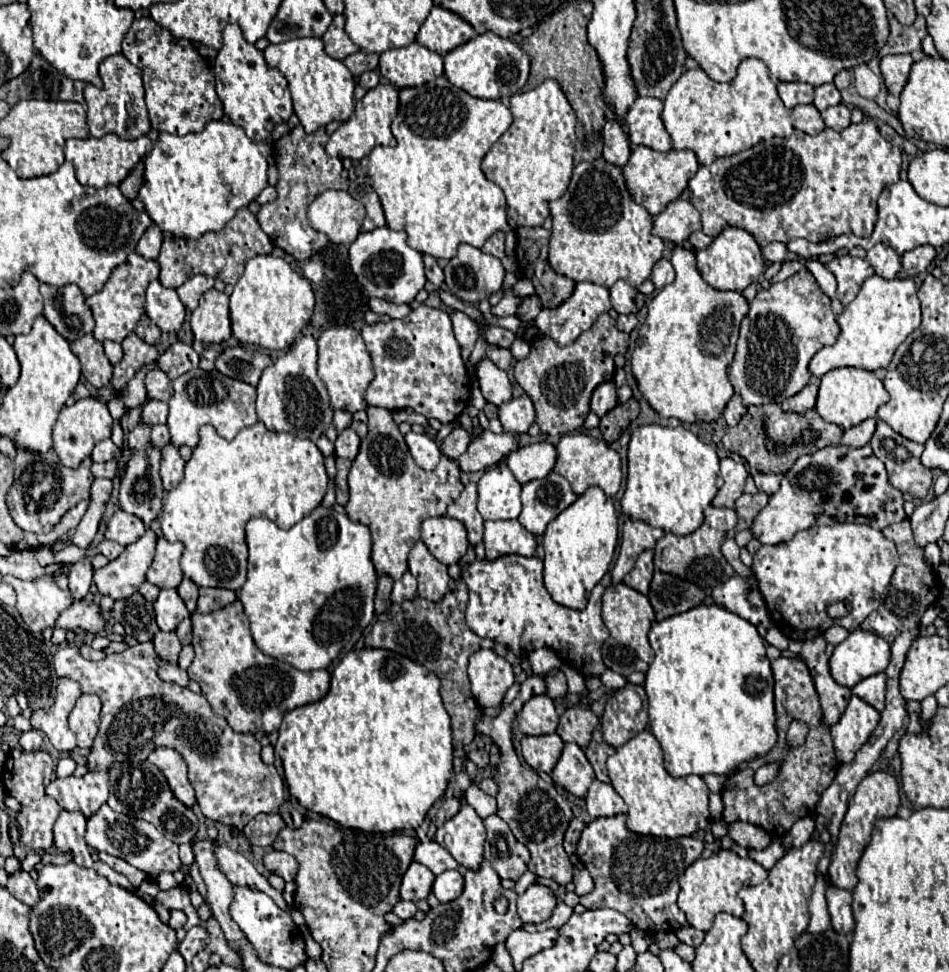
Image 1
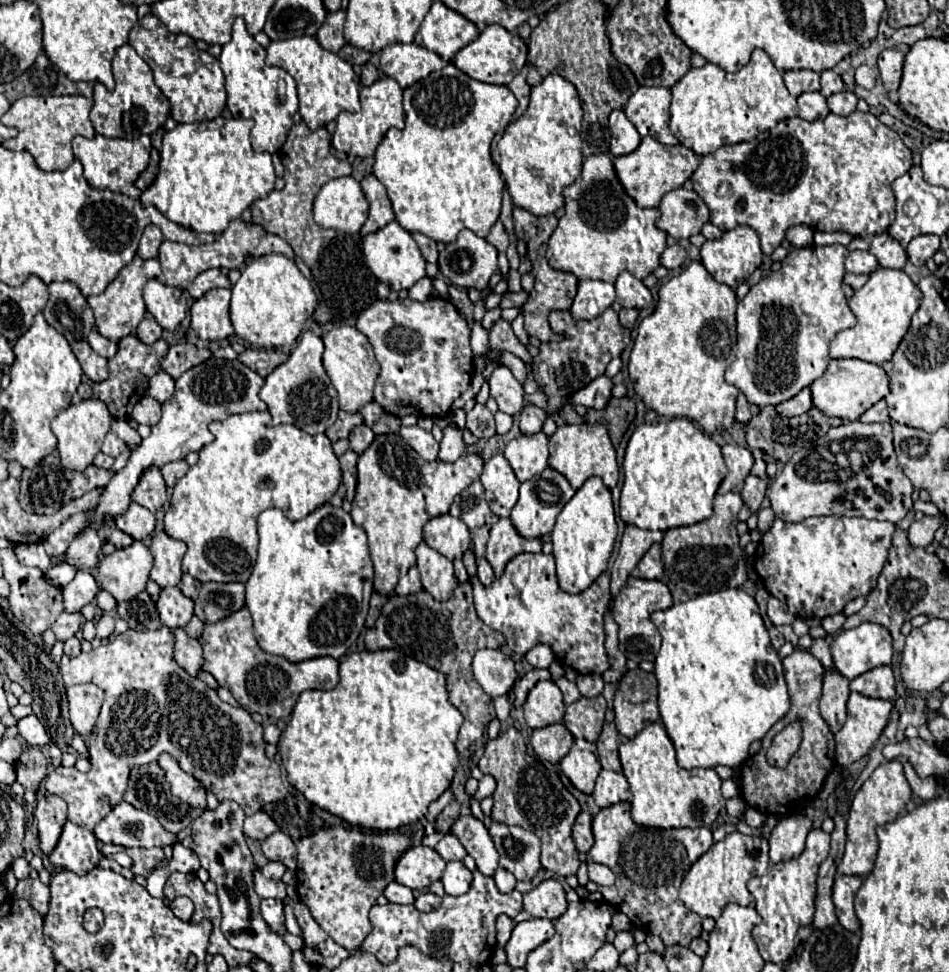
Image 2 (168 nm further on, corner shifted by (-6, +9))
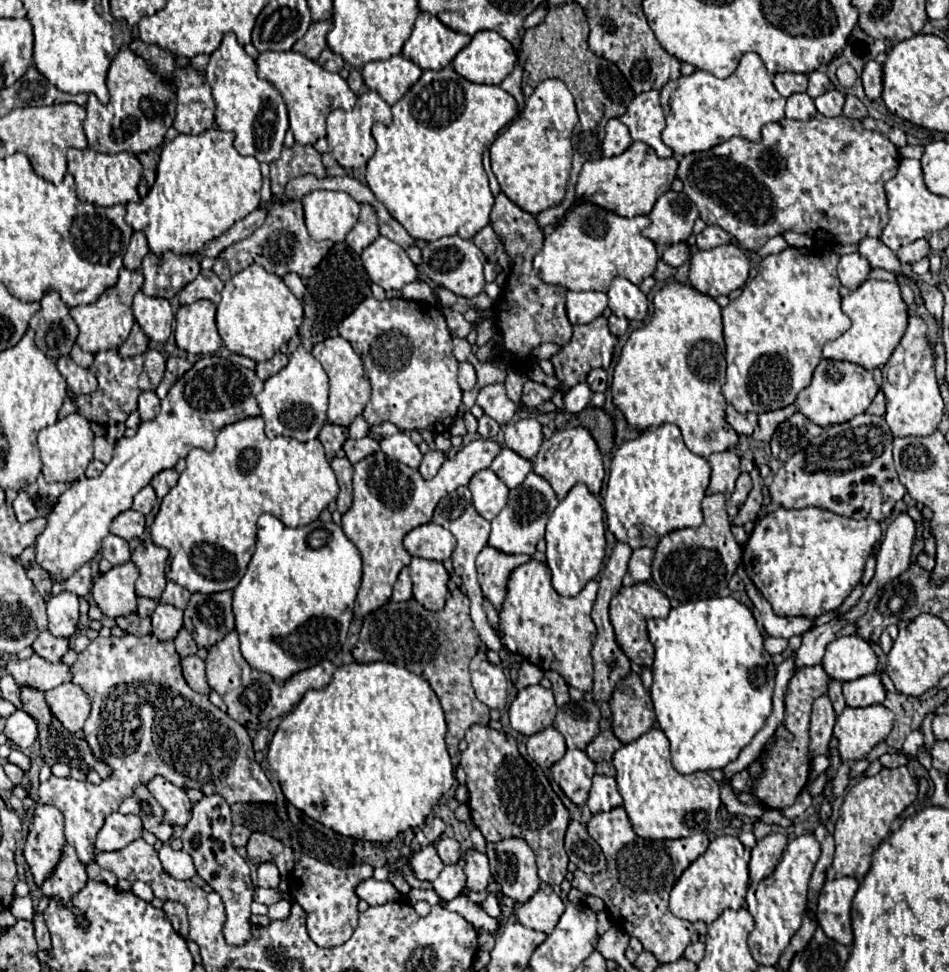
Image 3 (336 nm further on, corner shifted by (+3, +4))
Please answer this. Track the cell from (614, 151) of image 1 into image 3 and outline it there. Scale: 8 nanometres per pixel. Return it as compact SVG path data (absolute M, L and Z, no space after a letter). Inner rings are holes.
M610 119L606 123L606 137L602 141L604 157L622 155L630 145L632 145L632 137L628 133L628 127L622 125L618 119Z

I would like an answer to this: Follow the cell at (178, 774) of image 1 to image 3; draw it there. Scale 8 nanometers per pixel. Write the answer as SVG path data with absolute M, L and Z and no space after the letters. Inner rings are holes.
M156 775L154 779L150 779L148 789L156 797L156 801L160 801L160 805L164 807L164 813L170 825L184 827L188 823L192 803L182 787L176 787L162 775Z

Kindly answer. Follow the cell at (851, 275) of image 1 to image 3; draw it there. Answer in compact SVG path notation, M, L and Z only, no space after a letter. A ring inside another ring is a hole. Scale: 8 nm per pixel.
M850 253L850 255L840 257L838 277L842 285L846 285L850 291L858 289L866 281L868 273L870 273L870 265L860 253Z

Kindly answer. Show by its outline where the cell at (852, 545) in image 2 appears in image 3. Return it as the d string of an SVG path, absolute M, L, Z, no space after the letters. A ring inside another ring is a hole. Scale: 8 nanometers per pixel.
M776 509L756 521L754 531L742 553L742 565L756 589L772 605L776 615L816 619L824 613L838 609L842 601L852 593L852 589L860 583L864 565L880 537L882 531L876 521L856 521L848 517L838 517L834 513L824 513L824 509Z

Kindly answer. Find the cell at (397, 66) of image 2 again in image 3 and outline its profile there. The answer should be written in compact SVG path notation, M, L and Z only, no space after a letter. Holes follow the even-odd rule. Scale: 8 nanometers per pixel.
M394 55L384 61L366 63L362 69L364 83L380 93L380 97L394 105L422 75L422 69L406 59L404 55Z

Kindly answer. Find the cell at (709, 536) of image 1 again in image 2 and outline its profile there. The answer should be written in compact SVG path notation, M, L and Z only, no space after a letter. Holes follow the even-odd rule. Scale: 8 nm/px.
M735 492L717 494L713 504L713 516L697 522L693 526L671 528L663 534L663 564L667 584L689 594L707 594L727 588L739 588L747 580L747 570L743 562L743 552L737 536L737 512L741 510L743 500Z

